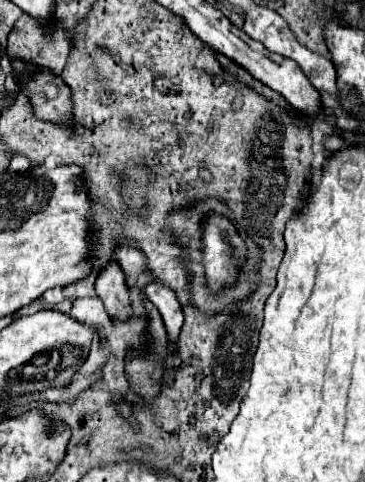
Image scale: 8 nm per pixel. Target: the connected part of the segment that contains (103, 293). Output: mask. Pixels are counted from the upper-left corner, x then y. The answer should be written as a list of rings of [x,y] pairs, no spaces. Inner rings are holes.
[[[110,262],[96,278],[96,294],[104,302],[110,318],[122,320],[122,322],[130,318],[132,314],[130,292],[128,292],[126,276],[116,262]]]

